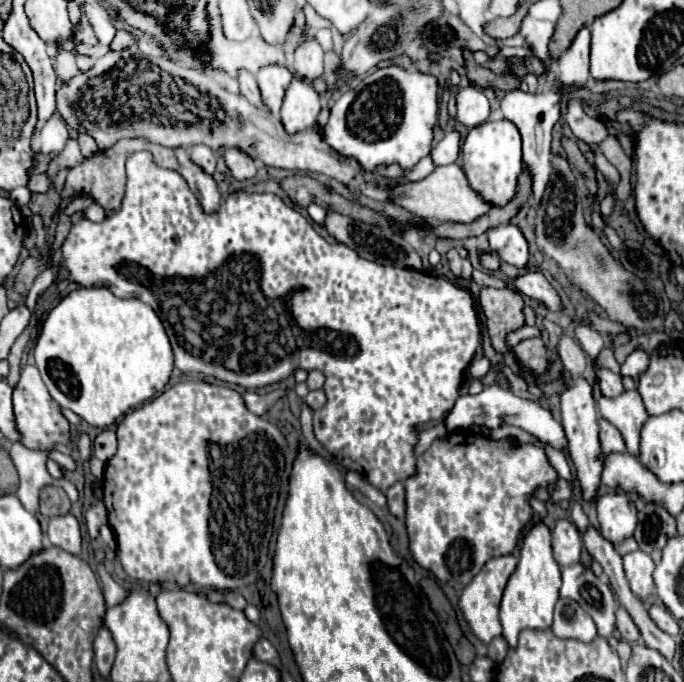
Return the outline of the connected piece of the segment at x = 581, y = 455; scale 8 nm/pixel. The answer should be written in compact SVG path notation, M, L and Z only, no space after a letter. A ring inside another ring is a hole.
M572 378L560 396L562 402L562 428L568 440L568 458L576 470L576 478L580 482L582 498L584 500L594 500L598 488L600 488L600 478L602 478L602 450L598 442L598 412L592 396L592 386L584 378Z

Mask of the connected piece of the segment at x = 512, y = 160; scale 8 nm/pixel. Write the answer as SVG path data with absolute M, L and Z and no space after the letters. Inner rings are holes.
M510 120L484 122L472 128L462 144L464 172L470 186L490 204L504 206L516 192L516 178L522 172L522 140L518 128Z

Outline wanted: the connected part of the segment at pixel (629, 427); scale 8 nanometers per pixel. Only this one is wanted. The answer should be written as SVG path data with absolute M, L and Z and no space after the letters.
M632 390L624 392L624 396L616 396L616 400L608 400L602 396L598 400L598 412L620 430L622 438L626 440L626 452L638 456L640 432L644 422L648 420L640 394Z

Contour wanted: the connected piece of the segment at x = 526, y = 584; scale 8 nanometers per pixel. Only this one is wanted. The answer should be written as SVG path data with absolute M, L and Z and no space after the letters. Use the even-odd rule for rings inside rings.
M534 522L522 538L518 566L512 572L502 602L500 602L500 622L504 628L504 638L514 648L518 642L518 634L526 628L546 630L552 626L554 604L560 598L560 566L552 558L550 546L550 528L544 522Z

